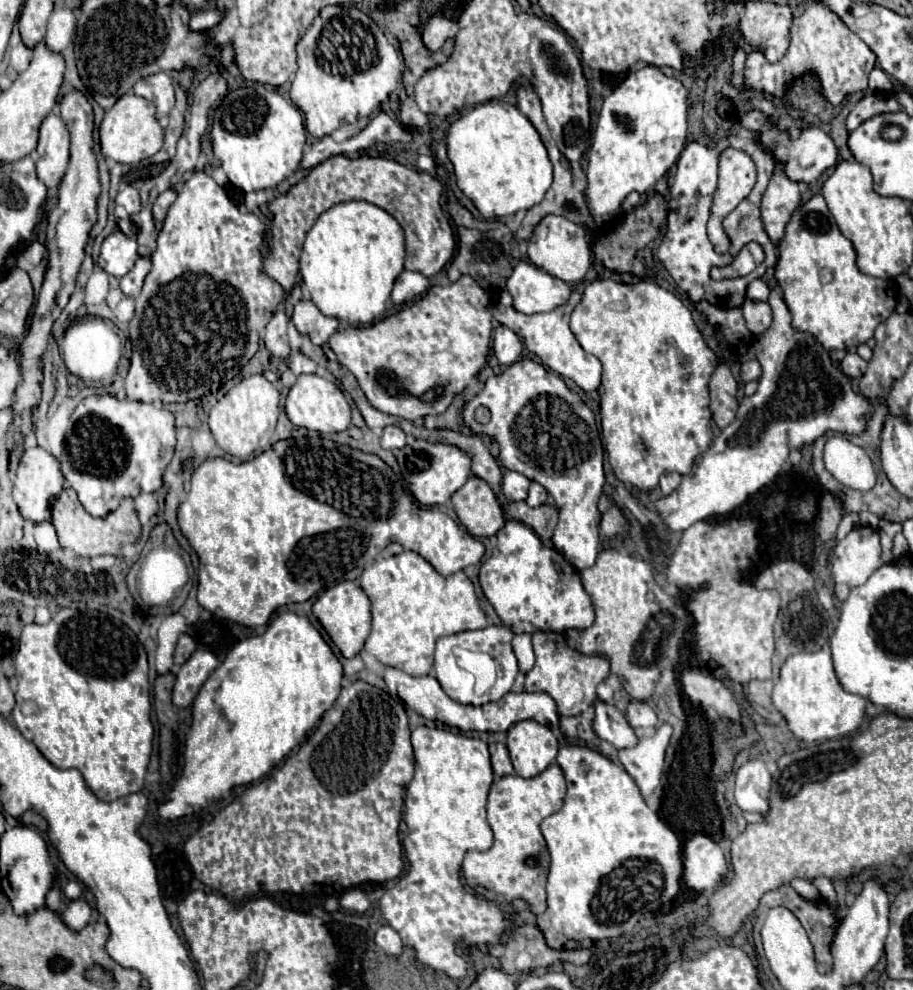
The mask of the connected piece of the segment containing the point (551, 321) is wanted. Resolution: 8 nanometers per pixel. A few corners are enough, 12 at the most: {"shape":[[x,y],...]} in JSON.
{"shape":[[497,305],[493,317],[515,331],[545,367],[583,391],[601,385],[601,361],[569,329],[567,305],[523,315]]}

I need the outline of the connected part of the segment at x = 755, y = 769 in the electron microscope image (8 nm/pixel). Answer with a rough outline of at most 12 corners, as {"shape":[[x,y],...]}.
{"shape":[[761,759],[737,769],[735,801],[769,811],[771,773]]}

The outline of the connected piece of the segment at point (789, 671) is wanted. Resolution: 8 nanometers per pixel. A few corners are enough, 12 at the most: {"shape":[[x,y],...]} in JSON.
{"shape":[[827,649],[781,667],[773,705],[791,733],[853,733],[865,699],[847,693]]}

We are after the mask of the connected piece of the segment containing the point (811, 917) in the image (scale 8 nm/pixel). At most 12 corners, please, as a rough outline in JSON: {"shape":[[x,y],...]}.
{"shape":[[781,885],[759,909],[787,907],[805,927],[817,969],[833,969],[831,941],[839,919],[825,899],[803,899]]}

